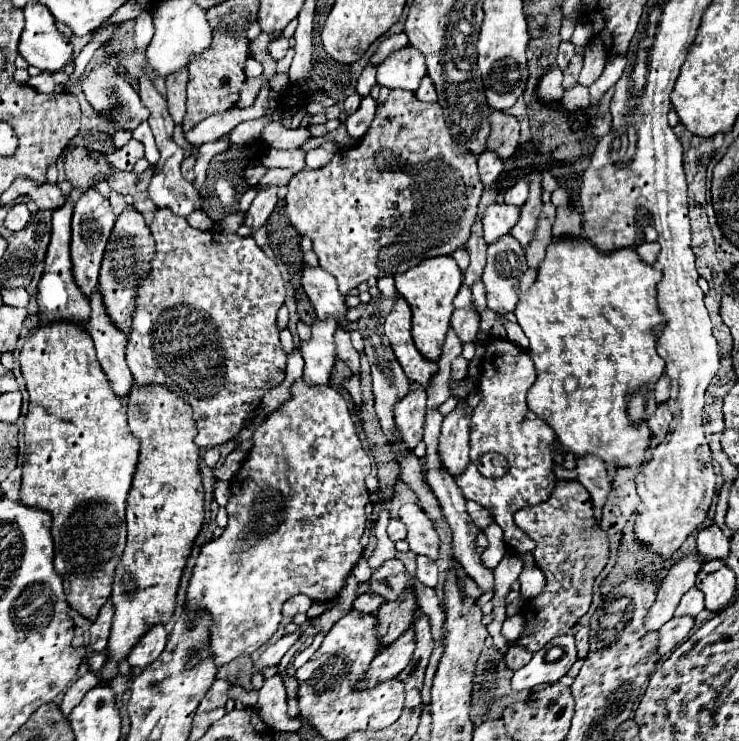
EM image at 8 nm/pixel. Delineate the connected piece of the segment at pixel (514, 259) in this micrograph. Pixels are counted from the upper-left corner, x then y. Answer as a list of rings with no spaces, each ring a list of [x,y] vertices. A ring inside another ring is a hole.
[[[507,234],[487,250],[487,266],[483,272],[483,284],[487,290],[487,306],[493,312],[513,312],[517,304],[517,292],[511,290],[515,280],[523,272],[523,248]]]

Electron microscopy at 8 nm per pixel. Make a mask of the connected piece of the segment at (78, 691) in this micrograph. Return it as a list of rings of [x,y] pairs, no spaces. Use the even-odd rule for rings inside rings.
[[[87,672],[85,676],[79,676],[63,694],[63,702],[61,702],[61,712],[71,712],[73,706],[77,706],[81,702],[81,698],[99,684],[99,678],[95,676],[95,672]]]

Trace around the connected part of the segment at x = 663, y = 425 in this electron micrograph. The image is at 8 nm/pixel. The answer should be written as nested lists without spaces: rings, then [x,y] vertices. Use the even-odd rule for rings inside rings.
[[[663,402],[663,404],[657,404],[657,410],[647,420],[647,424],[649,424],[651,432],[661,440],[665,436],[665,432],[669,430],[669,420],[671,420],[671,412],[669,412],[669,406]]]

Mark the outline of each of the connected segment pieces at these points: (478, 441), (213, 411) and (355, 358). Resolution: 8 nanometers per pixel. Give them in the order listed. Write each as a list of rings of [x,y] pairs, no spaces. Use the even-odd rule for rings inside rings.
[[[491,338],[487,344],[487,352],[481,360],[481,384],[479,390],[483,394],[481,402],[477,404],[477,408],[473,410],[473,420],[471,420],[471,462],[465,468],[465,472],[461,472],[459,476],[455,476],[457,486],[463,492],[465,500],[475,500],[477,504],[481,504],[483,508],[487,508],[493,516],[493,520],[503,528],[503,540],[505,546],[513,552],[517,552],[519,556],[525,554],[533,554],[535,544],[533,540],[521,532],[517,528],[517,524],[513,522],[513,514],[525,506],[535,506],[543,500],[549,498],[549,492],[553,490],[555,484],[555,474],[553,474],[553,458],[551,458],[551,444],[555,442],[555,432],[549,428],[549,424],[545,424],[545,420],[541,420],[539,416],[535,416],[525,402],[525,394],[527,390],[533,386],[535,382],[535,366],[529,358],[529,354],[525,350],[521,350],[519,346],[515,346],[509,340],[501,340],[501,338]],[[487,452],[497,452],[501,456],[507,458],[509,462],[509,470],[505,472],[505,476],[501,478],[485,478],[483,474],[479,474],[477,470],[477,462],[483,454]]]
[[[159,208],[153,224],[151,224],[151,234],[155,238],[155,258],[151,262],[151,272],[145,280],[141,280],[139,290],[137,290],[137,308],[133,314],[133,324],[131,332],[127,336],[127,366],[131,368],[133,380],[137,386],[165,386],[171,392],[175,392],[179,398],[183,398],[191,408],[193,408],[193,420],[197,426],[197,436],[195,444],[201,448],[213,448],[217,444],[223,444],[239,434],[243,428],[243,422],[257,410],[263,394],[269,388],[275,388],[283,382],[285,378],[285,364],[287,356],[281,348],[279,342],[279,328],[277,328],[277,310],[285,302],[285,286],[281,272],[277,264],[265,256],[265,252],[255,244],[255,240],[241,238],[237,234],[225,234],[225,232],[207,232],[207,230],[197,230],[187,224],[185,218],[173,214],[169,208]]]
[[[339,328],[335,340],[337,340],[337,356],[349,366],[351,372],[359,374],[359,352],[353,348],[351,338],[349,338],[349,332]]]

